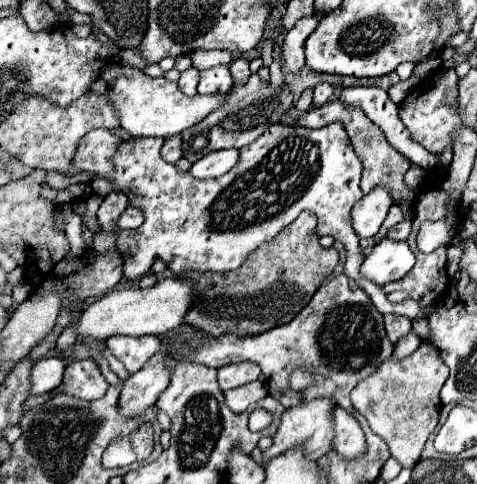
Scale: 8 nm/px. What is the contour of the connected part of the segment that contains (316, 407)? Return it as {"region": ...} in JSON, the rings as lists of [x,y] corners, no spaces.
{"region":[[[311,400],[309,404],[299,404],[283,412],[281,424],[273,436],[271,448],[263,452],[263,462],[269,462],[271,458],[291,450],[291,448],[301,448],[303,454],[309,460],[319,460],[325,452],[331,450],[331,436],[333,436],[333,422],[331,422],[331,412],[333,412],[333,400]]]}

